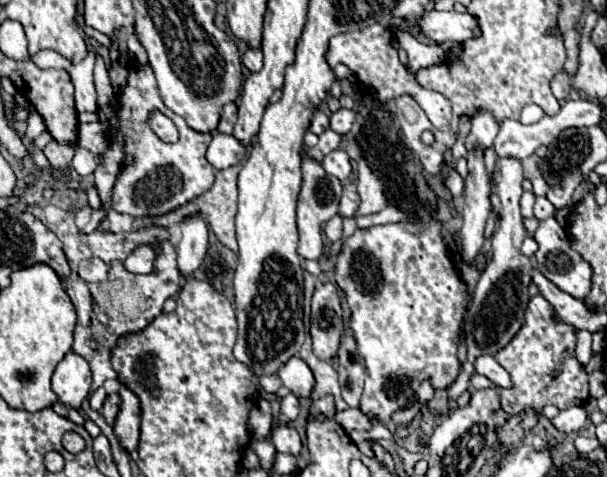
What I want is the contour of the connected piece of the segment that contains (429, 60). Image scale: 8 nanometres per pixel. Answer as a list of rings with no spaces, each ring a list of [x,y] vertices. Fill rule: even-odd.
[[[398,31],[394,35],[396,39],[396,47],[402,47],[406,53],[408,53],[408,71],[414,73],[422,67],[430,67],[430,65],[436,65],[438,61],[444,61],[444,51],[440,45],[424,45],[424,43],[418,43],[410,33],[406,31]]]

